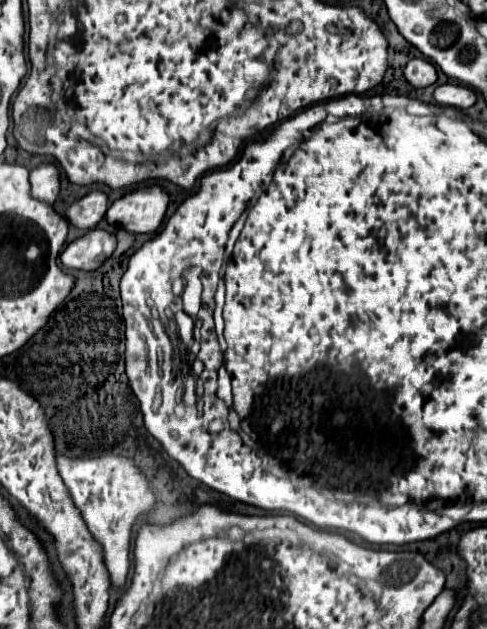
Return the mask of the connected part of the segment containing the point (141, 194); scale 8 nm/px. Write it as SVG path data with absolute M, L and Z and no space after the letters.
M160 186L138 188L108 208L106 222L130 234L148 234L160 228L166 208L168 194Z

